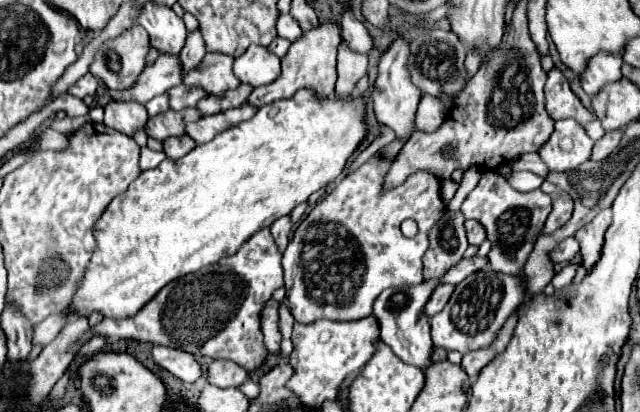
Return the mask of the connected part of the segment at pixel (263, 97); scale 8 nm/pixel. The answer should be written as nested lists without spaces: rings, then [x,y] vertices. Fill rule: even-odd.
[[[330,18],[326,22],[320,22],[318,28],[312,28],[304,32],[296,42],[292,42],[290,50],[282,58],[282,74],[276,78],[276,82],[268,86],[254,88],[250,94],[248,102],[254,106],[266,106],[282,98],[292,98],[300,88],[312,88],[320,96],[324,94],[334,94],[334,84],[336,84],[336,54],[338,54],[338,44],[340,44],[340,24],[338,20]]]

